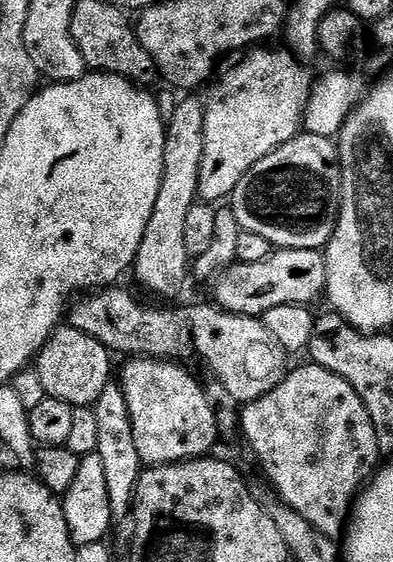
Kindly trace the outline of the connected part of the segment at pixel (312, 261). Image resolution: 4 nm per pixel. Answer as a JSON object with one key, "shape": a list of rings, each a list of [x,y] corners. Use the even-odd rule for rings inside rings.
{"shape":[[[282,248],[274,250],[262,262],[231,264],[225,272],[215,277],[215,303],[221,308],[243,316],[263,317],[266,310],[287,304],[311,305],[311,300],[321,299],[328,287],[324,252],[319,248]]]}

